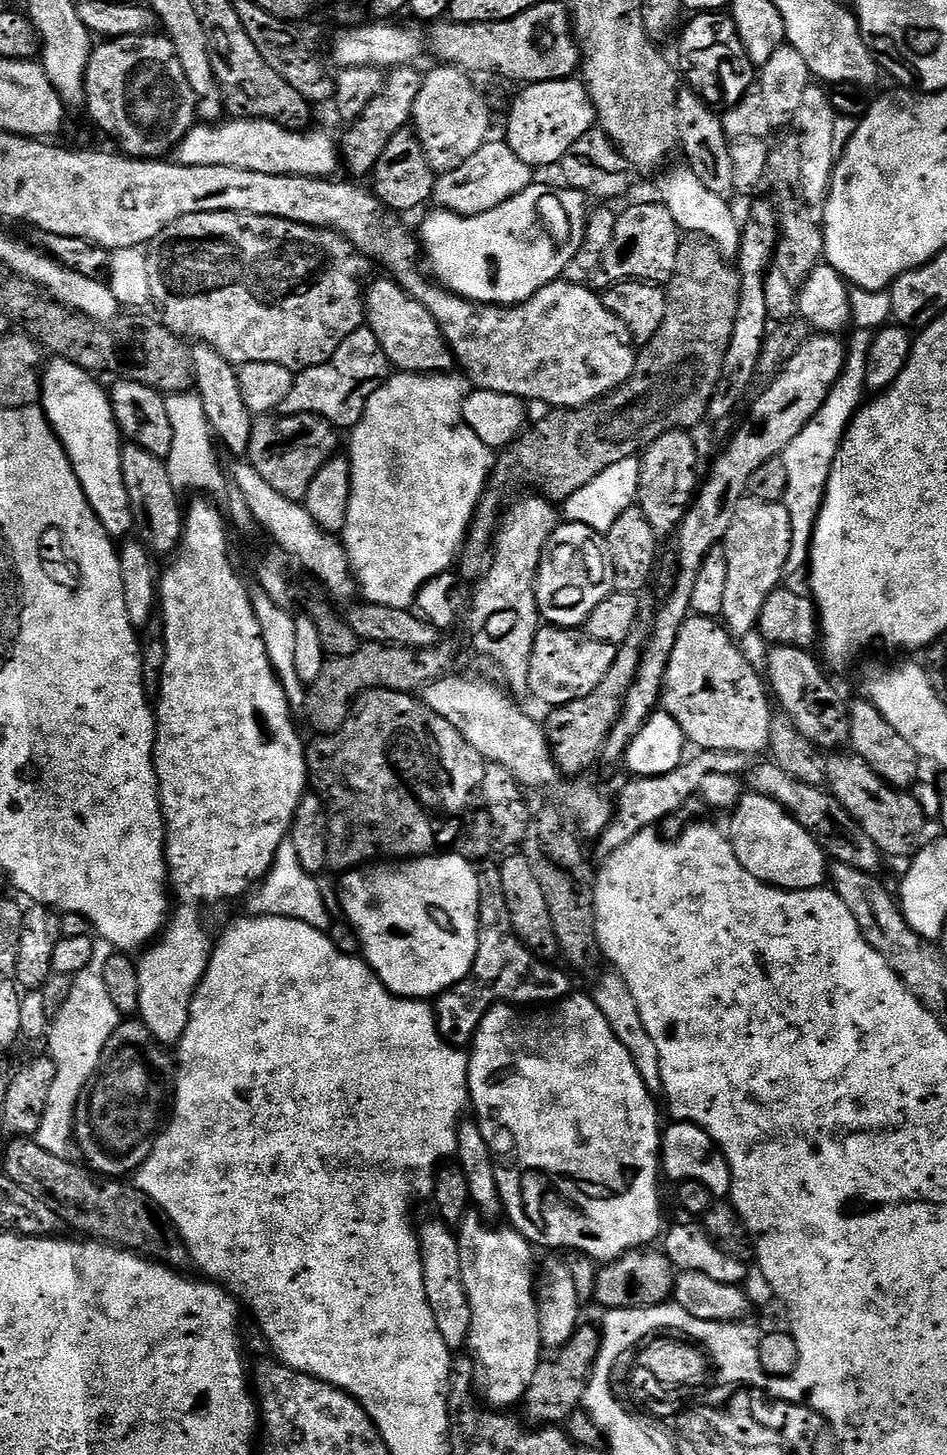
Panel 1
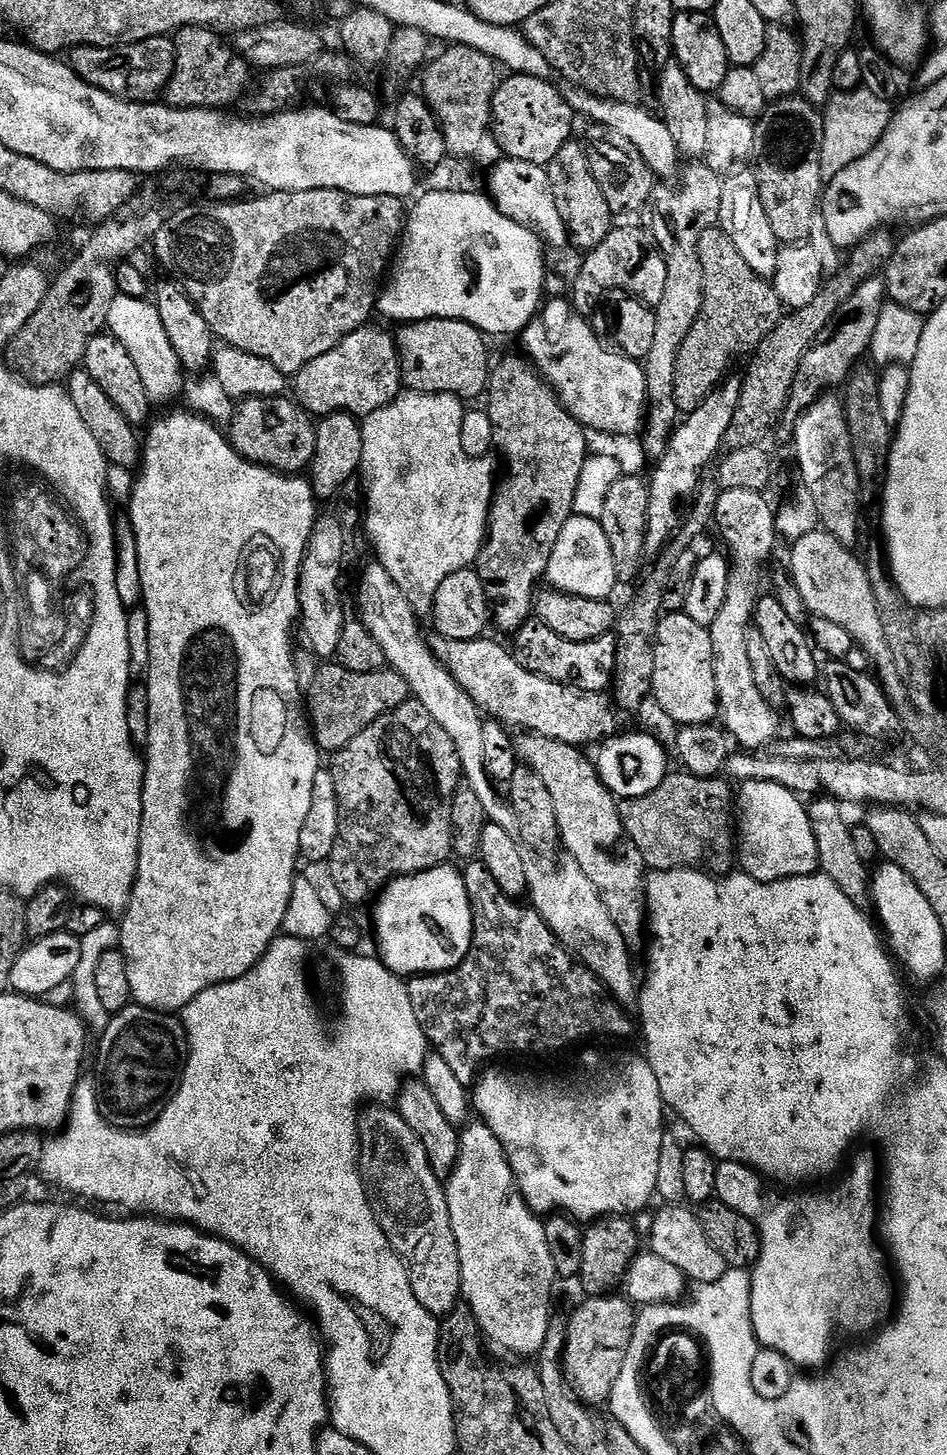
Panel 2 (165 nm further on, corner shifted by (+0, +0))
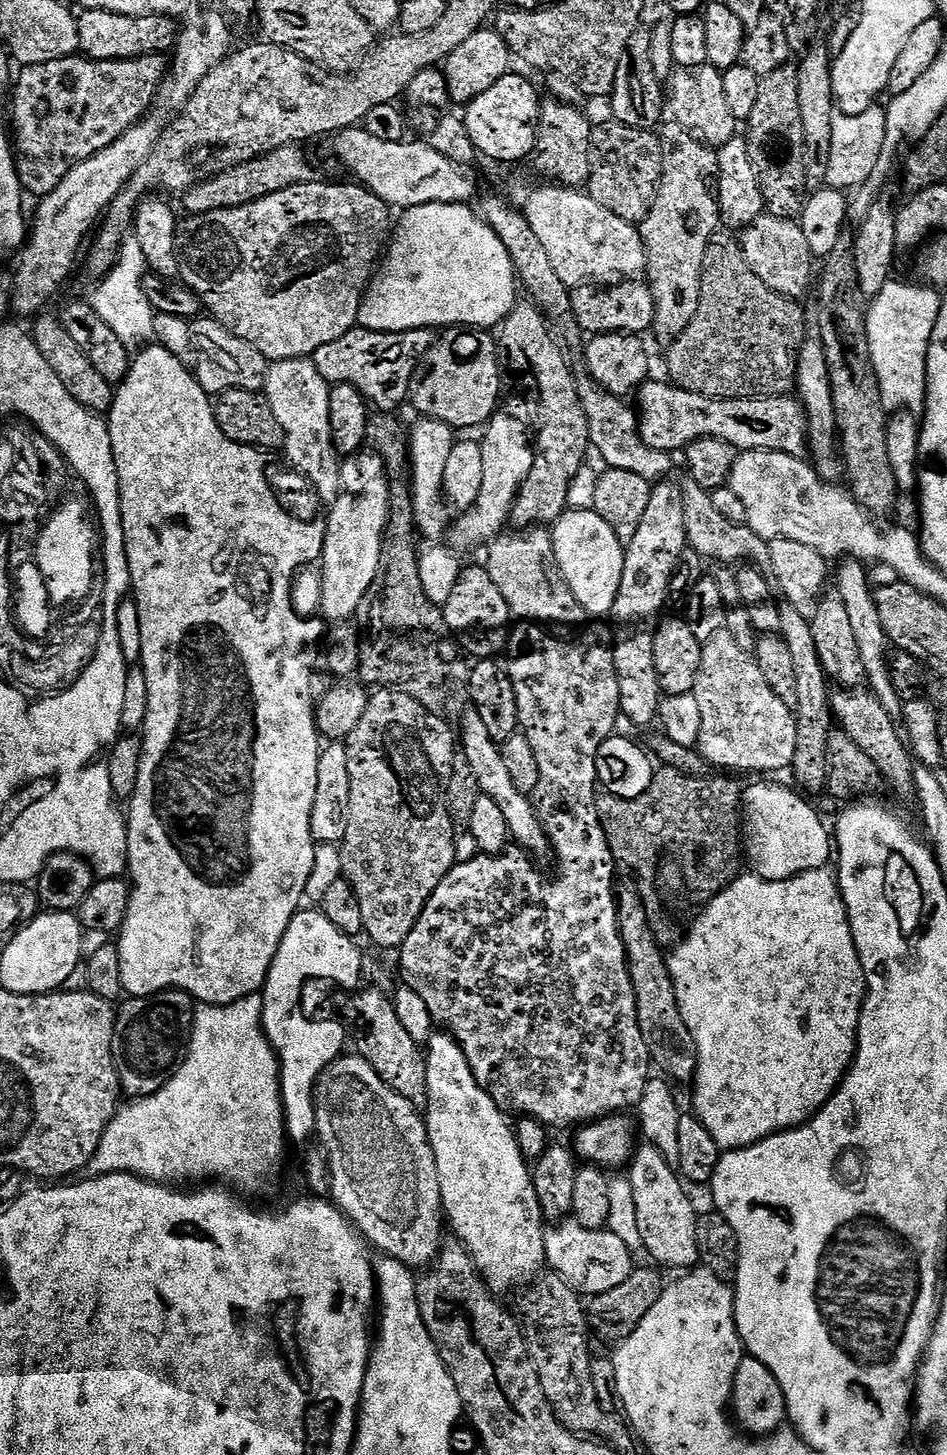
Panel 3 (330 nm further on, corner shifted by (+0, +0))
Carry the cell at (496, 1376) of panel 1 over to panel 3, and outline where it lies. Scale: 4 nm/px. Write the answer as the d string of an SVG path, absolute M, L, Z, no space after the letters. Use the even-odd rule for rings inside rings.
M450 1034L433 1035L426 1045L426 1082L428 1083L428 1107L426 1123L428 1140L432 1143L438 1166L440 1203L447 1223L456 1231L455 1239L467 1248L476 1269L493 1293L512 1292L523 1289L541 1275L545 1267L544 1234L540 1203L532 1185L532 1173L526 1157L520 1150L513 1125L507 1124L505 1113L478 1086L466 1062L466 1054Z

